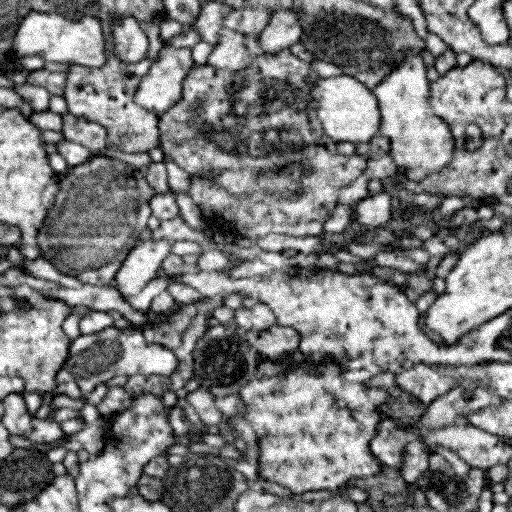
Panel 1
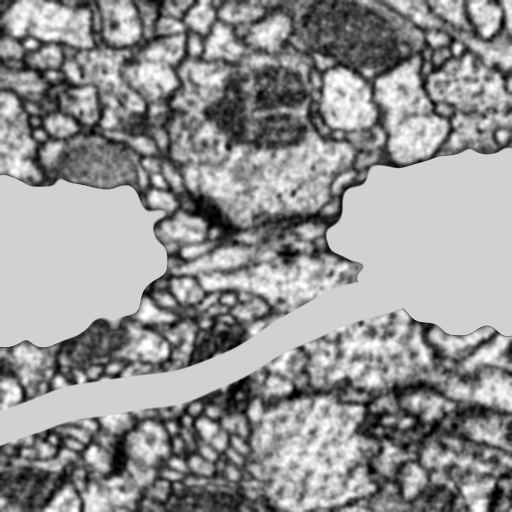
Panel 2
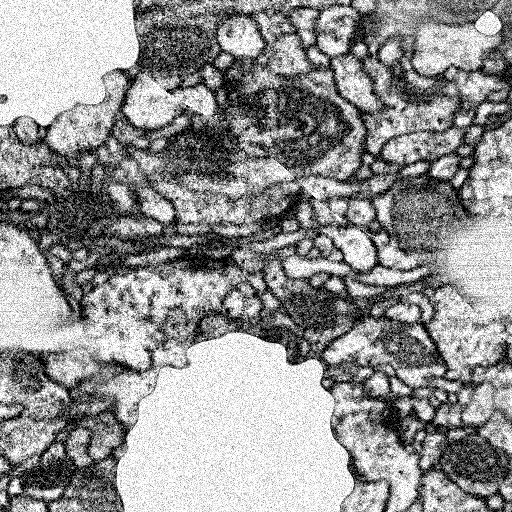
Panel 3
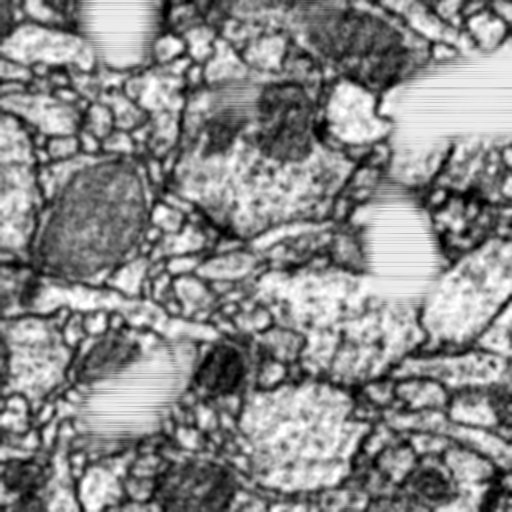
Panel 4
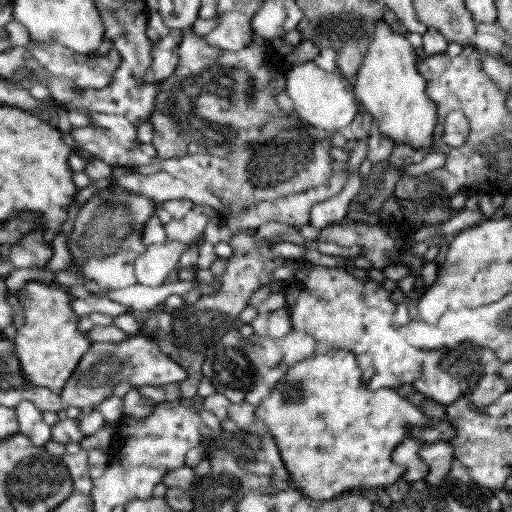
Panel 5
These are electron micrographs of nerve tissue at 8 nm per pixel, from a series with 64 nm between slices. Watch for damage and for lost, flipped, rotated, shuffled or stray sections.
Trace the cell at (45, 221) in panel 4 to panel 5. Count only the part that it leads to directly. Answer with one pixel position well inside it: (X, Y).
(107, 241)

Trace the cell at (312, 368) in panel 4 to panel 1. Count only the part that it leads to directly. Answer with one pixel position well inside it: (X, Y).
(368, 327)

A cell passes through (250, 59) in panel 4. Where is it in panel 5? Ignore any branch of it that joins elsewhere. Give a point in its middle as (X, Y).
(279, 15)

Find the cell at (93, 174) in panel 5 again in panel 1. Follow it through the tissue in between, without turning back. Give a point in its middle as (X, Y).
(76, 154)

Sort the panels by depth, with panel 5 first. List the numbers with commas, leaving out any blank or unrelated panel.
5, 3, 1, 2, 4

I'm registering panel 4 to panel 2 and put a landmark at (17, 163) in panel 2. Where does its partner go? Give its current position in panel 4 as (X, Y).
(24, 187)

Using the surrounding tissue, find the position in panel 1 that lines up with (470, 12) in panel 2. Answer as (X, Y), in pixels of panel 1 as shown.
(473, 23)

